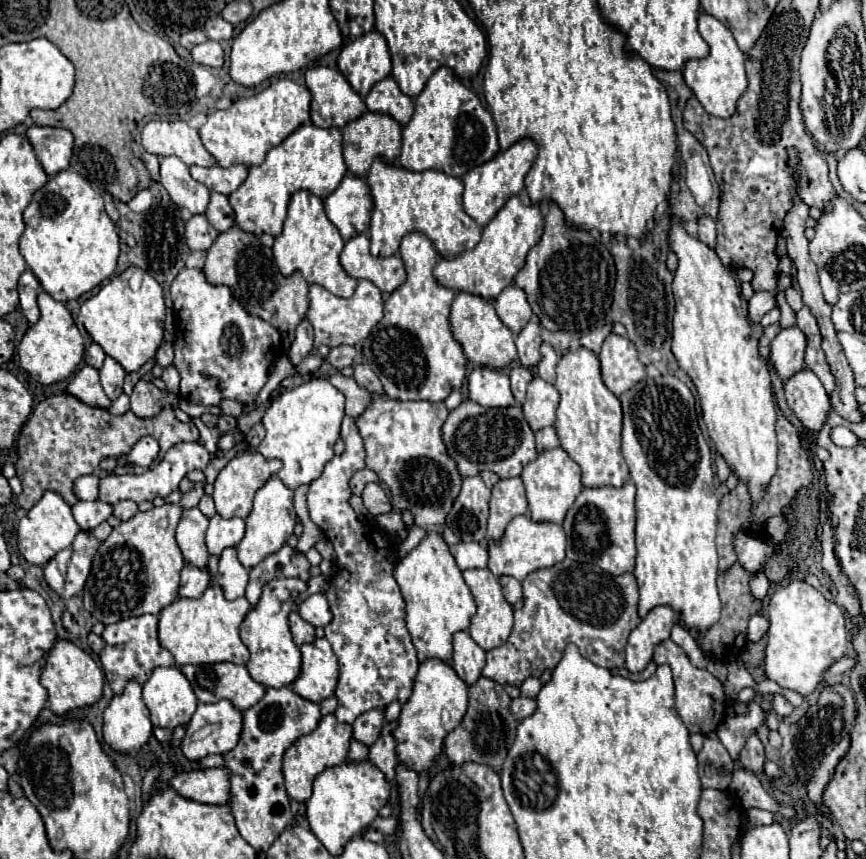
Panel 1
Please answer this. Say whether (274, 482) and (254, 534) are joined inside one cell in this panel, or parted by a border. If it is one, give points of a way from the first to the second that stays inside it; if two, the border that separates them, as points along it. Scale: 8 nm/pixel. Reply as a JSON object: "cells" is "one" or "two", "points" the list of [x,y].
{"cells":"one","points":[[269,524]]}

